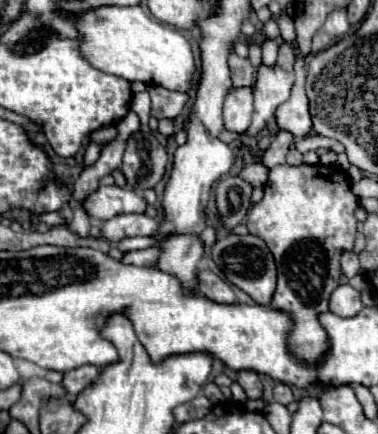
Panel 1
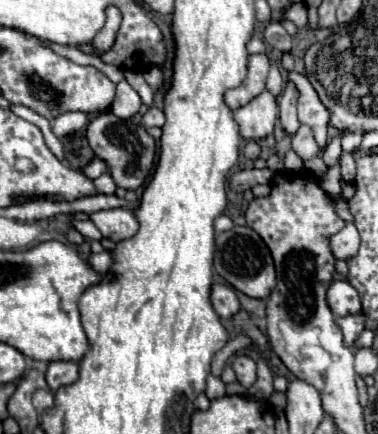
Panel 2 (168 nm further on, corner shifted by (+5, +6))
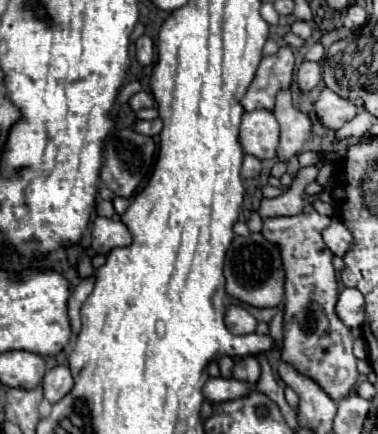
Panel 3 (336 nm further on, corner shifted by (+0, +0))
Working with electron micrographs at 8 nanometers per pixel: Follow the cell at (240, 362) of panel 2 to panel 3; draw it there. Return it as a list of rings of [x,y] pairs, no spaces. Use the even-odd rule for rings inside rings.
[[[243,356],[243,358],[235,360],[231,376],[235,380],[243,380],[243,382],[257,382],[259,374],[261,374],[261,366],[255,360],[255,356]]]

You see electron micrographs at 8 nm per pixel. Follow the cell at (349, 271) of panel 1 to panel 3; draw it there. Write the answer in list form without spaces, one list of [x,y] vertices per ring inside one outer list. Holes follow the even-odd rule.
[[[333,220],[323,232],[321,232],[325,244],[329,246],[329,250],[337,256],[343,256],[349,248],[351,248],[351,242],[353,242],[353,236],[351,232],[343,226],[341,220]]]

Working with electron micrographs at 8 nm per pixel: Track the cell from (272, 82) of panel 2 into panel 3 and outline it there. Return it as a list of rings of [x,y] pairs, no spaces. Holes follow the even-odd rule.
[[[289,90],[279,92],[277,106],[275,106],[275,118],[281,128],[277,158],[281,162],[287,162],[291,156],[297,156],[301,152],[303,144],[313,136],[313,122],[307,114],[303,114],[301,110],[295,110],[291,106]]]

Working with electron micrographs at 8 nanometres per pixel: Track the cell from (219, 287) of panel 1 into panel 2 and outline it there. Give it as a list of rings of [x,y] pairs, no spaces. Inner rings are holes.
[[[212,284],[210,300],[212,300],[212,306],[214,306],[216,314],[222,320],[230,320],[230,316],[240,310],[240,302],[238,302],[238,296],[236,296],[234,288],[230,288],[226,284]]]

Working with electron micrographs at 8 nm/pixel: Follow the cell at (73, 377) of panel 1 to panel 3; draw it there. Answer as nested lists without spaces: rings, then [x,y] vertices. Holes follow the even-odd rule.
[[[57,366],[49,370],[43,378],[43,394],[45,400],[49,400],[51,404],[59,402],[71,388],[73,388],[73,378],[67,366]]]

